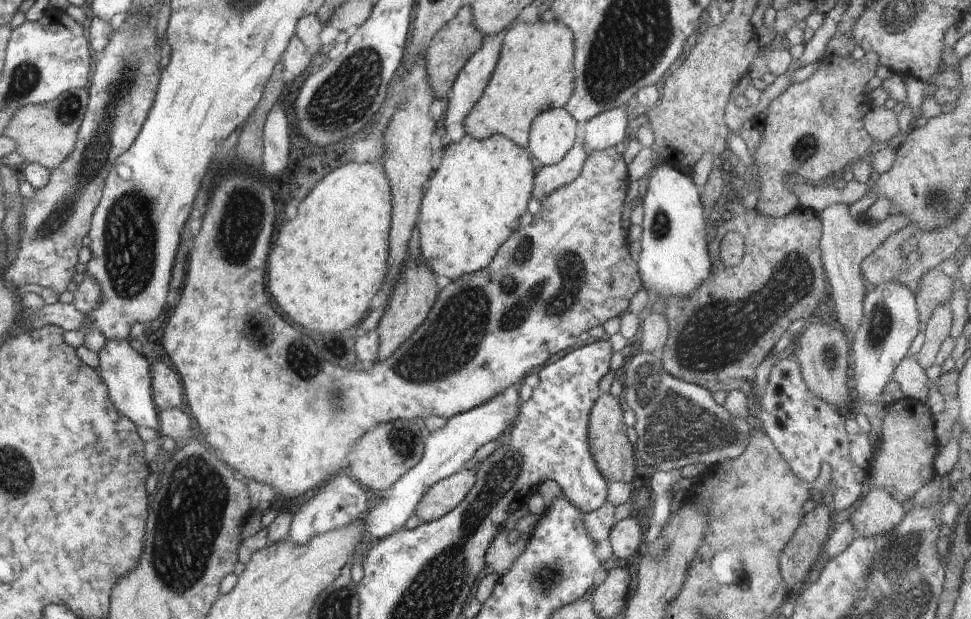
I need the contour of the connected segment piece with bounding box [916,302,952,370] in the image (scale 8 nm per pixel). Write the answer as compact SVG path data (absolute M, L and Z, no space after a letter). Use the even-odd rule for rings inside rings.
M946 302L938 305L928 319L928 322L923 324L923 326L926 326L926 329L923 331L925 340L916 355L918 364L924 370L936 364L936 354L938 354L942 342L950 334L951 322L952 311L950 310L949 303Z

